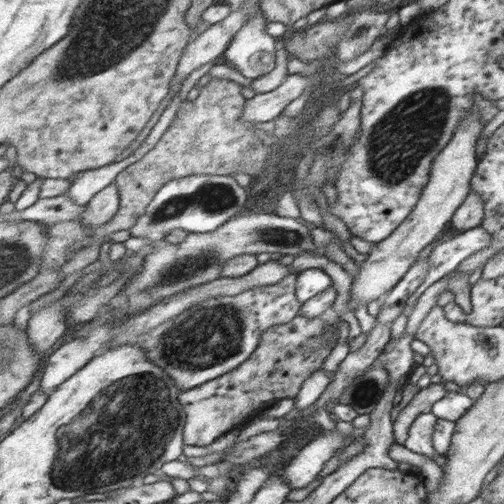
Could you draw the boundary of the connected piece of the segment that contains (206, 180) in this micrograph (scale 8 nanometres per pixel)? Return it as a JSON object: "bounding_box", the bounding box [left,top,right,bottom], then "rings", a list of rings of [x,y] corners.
{"bounding_box":[130,175,250,240],"rings":[[[231,175],[188,176],[172,180],[156,194],[137,224],[130,228],[131,236],[147,240],[163,240],[171,230],[181,228],[187,233],[212,233],[235,215],[245,212],[250,190],[237,184]]]}

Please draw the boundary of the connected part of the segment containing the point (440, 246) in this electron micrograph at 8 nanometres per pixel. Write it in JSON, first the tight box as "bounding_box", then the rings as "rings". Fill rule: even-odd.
{"bounding_box":[402,225,490,317],"rings":[[[478,225],[455,232],[449,239],[437,242],[429,254],[427,272],[415,292],[411,293],[405,301],[402,314],[406,317],[413,304],[416,304],[416,298],[429,285],[450,273],[467,256],[487,248],[489,241],[490,236]]]}

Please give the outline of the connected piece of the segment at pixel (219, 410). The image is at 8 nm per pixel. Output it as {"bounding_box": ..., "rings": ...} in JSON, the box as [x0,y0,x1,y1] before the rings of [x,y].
{"bounding_box":[179,314,335,446],"rings":[[[299,314],[291,323],[267,330],[261,337],[261,348],[257,348],[257,352],[253,352],[253,356],[241,366],[180,394],[179,403],[185,406],[187,412],[185,443],[189,446],[209,446],[276,401],[294,399],[305,381],[323,368],[326,358],[335,348],[333,343],[326,341],[328,326],[330,324],[320,317],[312,319]]]}

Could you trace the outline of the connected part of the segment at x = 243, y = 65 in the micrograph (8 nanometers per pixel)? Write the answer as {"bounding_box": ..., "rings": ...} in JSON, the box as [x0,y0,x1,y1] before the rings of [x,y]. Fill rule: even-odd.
{"bounding_box":[224,9,280,78],"rings":[[[259,9],[257,15],[249,17],[248,23],[227,46],[228,52],[224,56],[244,77],[259,78],[275,70],[280,44],[273,36],[265,33],[267,23],[268,18]]]}

